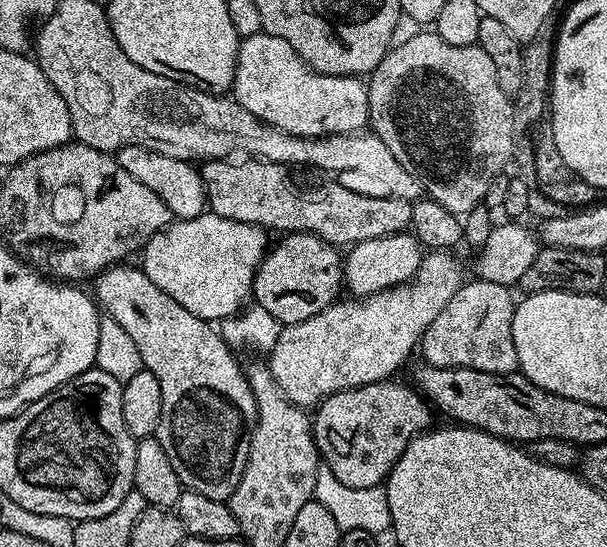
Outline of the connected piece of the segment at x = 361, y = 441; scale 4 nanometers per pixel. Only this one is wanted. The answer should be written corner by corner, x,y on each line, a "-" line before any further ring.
396,382
367,384
327,396
311,417
312,436
323,463
346,486
383,485
409,442
433,423
433,409
419,391
392,383

